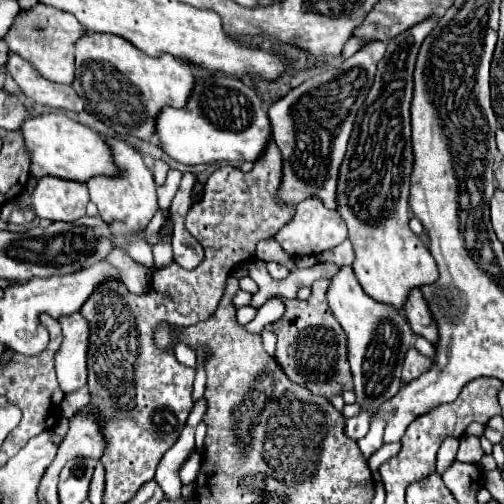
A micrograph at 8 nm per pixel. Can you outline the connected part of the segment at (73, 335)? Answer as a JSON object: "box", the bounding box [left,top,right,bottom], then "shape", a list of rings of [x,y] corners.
{"box":[55,313,89,393],"shape":[[[79,313],[59,317],[59,325],[63,329],[63,343],[55,353],[55,371],[61,389],[73,393],[87,383],[89,327]]]}

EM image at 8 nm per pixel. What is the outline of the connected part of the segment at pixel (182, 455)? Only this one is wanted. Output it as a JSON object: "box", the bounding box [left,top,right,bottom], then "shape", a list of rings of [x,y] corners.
{"box":[155,399,207,500],"shape":[[[199,399],[199,401],[193,405],[191,413],[189,413],[189,419],[187,419],[187,423],[185,423],[185,427],[183,427],[181,437],[179,437],[177,443],[163,455],[163,459],[161,459],[159,465],[157,465],[155,479],[157,479],[157,483],[161,485],[166,500],[175,500],[181,497],[183,484],[179,475],[177,475],[177,469],[179,469],[179,465],[189,457],[189,453],[195,449],[195,427],[201,423],[205,411],[207,411],[207,405],[203,403],[203,399]]]}

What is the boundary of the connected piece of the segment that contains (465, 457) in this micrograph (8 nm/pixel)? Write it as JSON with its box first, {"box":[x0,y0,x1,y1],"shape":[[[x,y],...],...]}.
{"box":[457,435,483,463],"shape":[[[465,435],[465,437],[461,439],[461,445],[459,445],[457,461],[463,461],[463,463],[479,463],[481,457],[483,457],[483,449],[481,449],[479,437]]]}

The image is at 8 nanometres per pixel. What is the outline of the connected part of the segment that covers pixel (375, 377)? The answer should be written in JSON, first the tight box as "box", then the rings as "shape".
{"box":[327,267,415,441],"shape":[[[339,267],[327,289],[327,301],[347,335],[355,395],[357,403],[363,407],[361,415],[345,421],[345,435],[357,441],[369,431],[369,411],[375,411],[383,401],[391,399],[401,389],[401,367],[415,333],[401,311],[397,311],[393,305],[375,301],[363,291],[351,267]]]}

